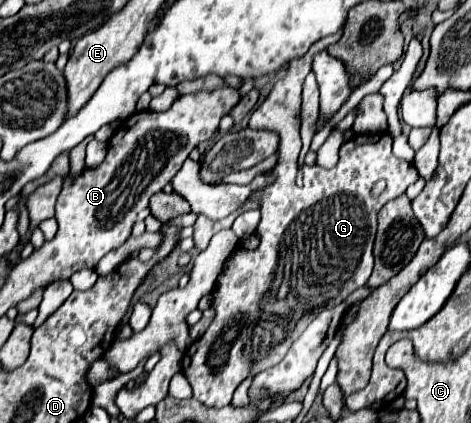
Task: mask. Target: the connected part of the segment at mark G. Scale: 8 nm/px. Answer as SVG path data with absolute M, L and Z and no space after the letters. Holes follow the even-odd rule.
M342 31L316 41L308 53L300 59L292 59L288 63L286 77L280 79L266 101L252 113L248 127L250 129L270 129L280 135L280 159L272 169L276 181L266 189L252 193L262 201L262 219L258 225L260 247L254 251L234 249L234 253L226 259L224 269L214 285L214 307L216 317L208 331L192 343L182 359L182 373L194 389L194 399L204 403L206 407L226 407L232 401L236 387L250 375L256 375L268 367L280 363L290 347L290 343L306 329L306 325L318 315L322 309L332 309L348 299L358 287L366 285L372 267L372 245L376 235L376 215L378 211L392 199L406 193L408 185L418 181L418 171L412 163L394 157L392 153L392 137L388 133L368 133L368 135L352 135L340 147L338 165L332 169L308 167L304 165L304 187L296 187L298 173L298 157L302 148L300 137L300 93L306 75L310 73L310 59L314 51L322 51L328 45L336 43L342 37ZM384 179L386 189L378 197L372 197L372 187L376 181Z

